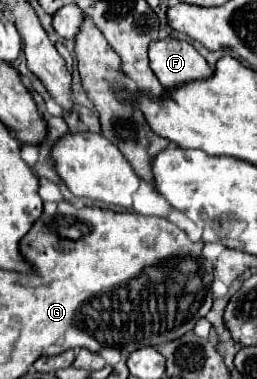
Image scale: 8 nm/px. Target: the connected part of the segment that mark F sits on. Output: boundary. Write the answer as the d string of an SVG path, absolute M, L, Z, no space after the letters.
M164 38L156 40L150 44L150 68L154 70L156 78L166 90L178 88L180 84L188 84L192 80L208 80L212 78L212 68L208 62L194 50L192 44L186 40L176 40L176 38Z

